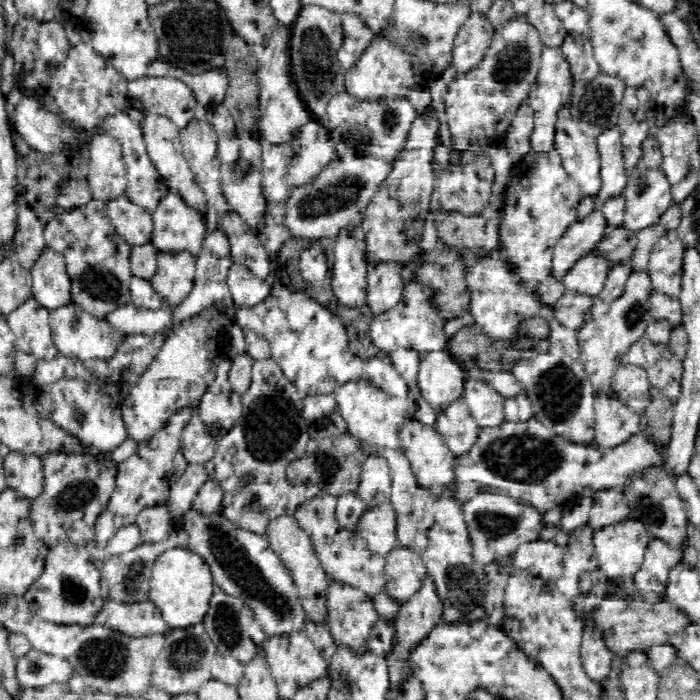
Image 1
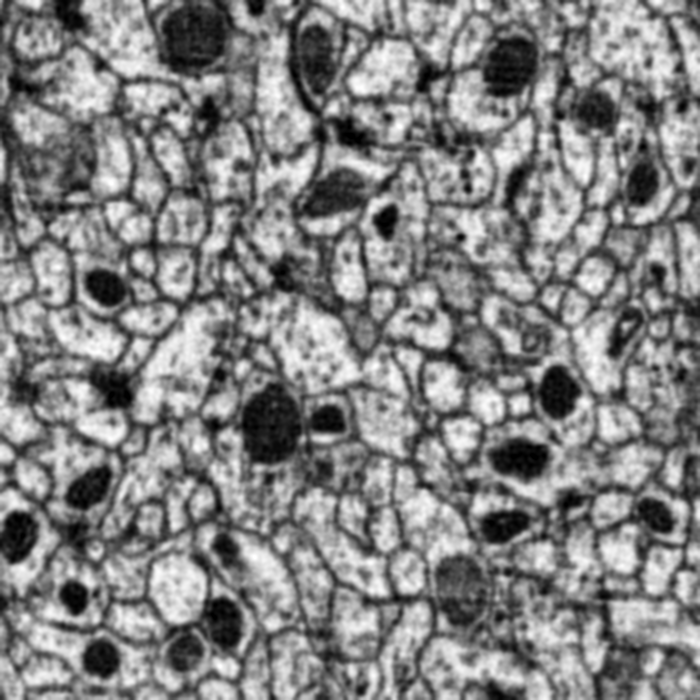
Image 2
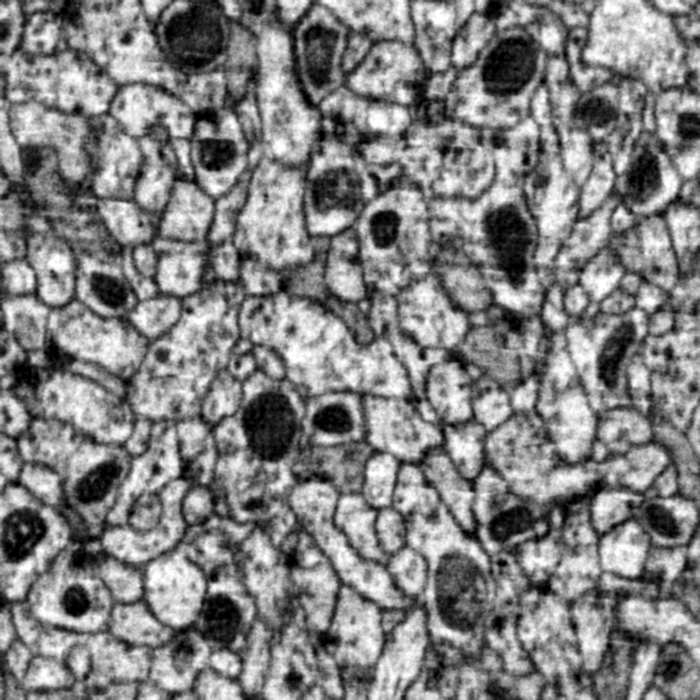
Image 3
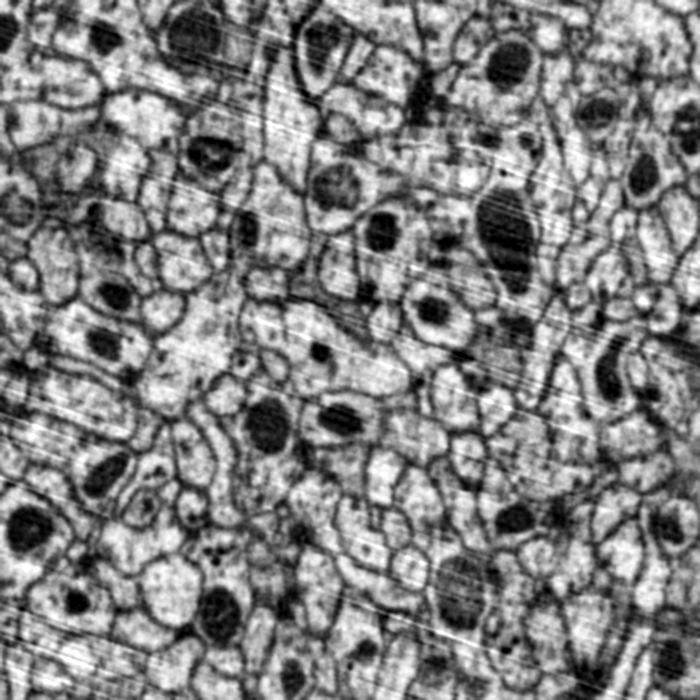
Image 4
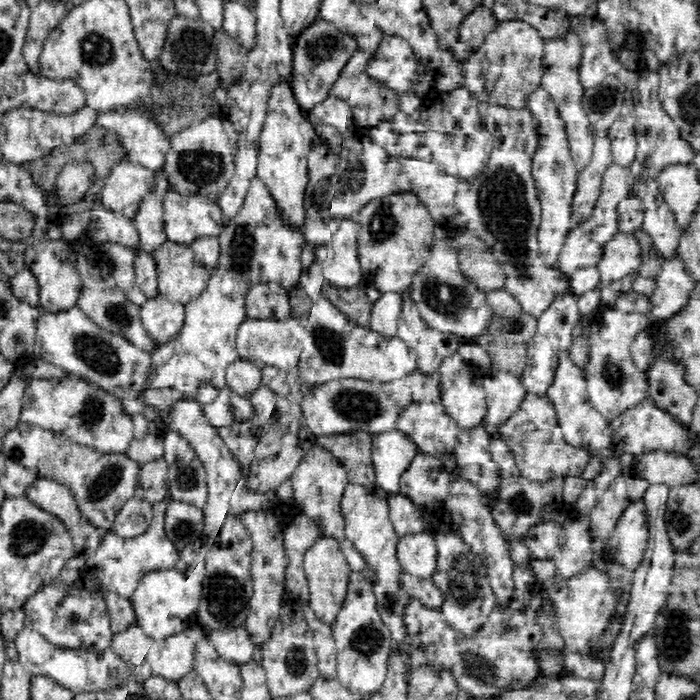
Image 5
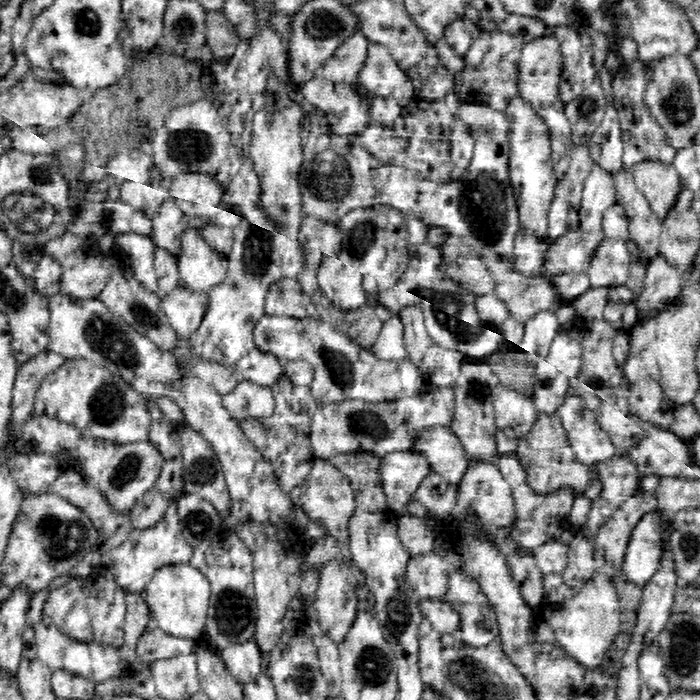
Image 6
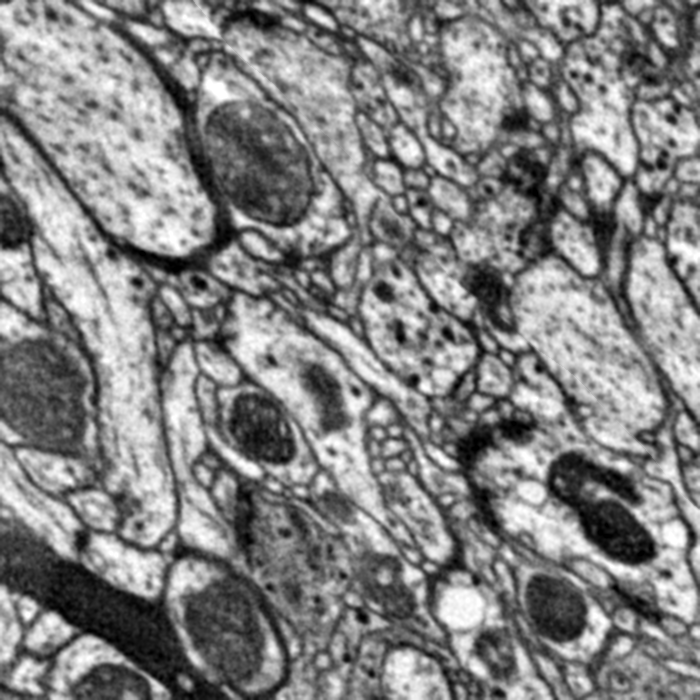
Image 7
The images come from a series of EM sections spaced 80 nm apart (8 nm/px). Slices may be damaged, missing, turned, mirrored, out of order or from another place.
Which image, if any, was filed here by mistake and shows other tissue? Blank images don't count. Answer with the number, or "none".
7

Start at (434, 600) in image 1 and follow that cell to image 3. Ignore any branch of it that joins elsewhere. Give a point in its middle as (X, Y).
(403, 656)

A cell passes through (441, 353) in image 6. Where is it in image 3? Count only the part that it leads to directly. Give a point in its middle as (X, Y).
(418, 361)

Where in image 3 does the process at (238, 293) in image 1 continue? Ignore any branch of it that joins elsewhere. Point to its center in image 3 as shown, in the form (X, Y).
(227, 262)

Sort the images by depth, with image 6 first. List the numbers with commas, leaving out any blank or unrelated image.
6, 5, 4, 3, 2, 1

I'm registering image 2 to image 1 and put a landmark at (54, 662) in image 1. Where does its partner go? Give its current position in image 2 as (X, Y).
(54, 662)

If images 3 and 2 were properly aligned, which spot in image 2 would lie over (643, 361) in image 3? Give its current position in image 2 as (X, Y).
(643, 361)

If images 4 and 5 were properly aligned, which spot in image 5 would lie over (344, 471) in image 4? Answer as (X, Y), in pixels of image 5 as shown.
(349, 458)

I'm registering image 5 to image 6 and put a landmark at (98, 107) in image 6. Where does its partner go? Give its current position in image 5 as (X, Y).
(105, 127)

